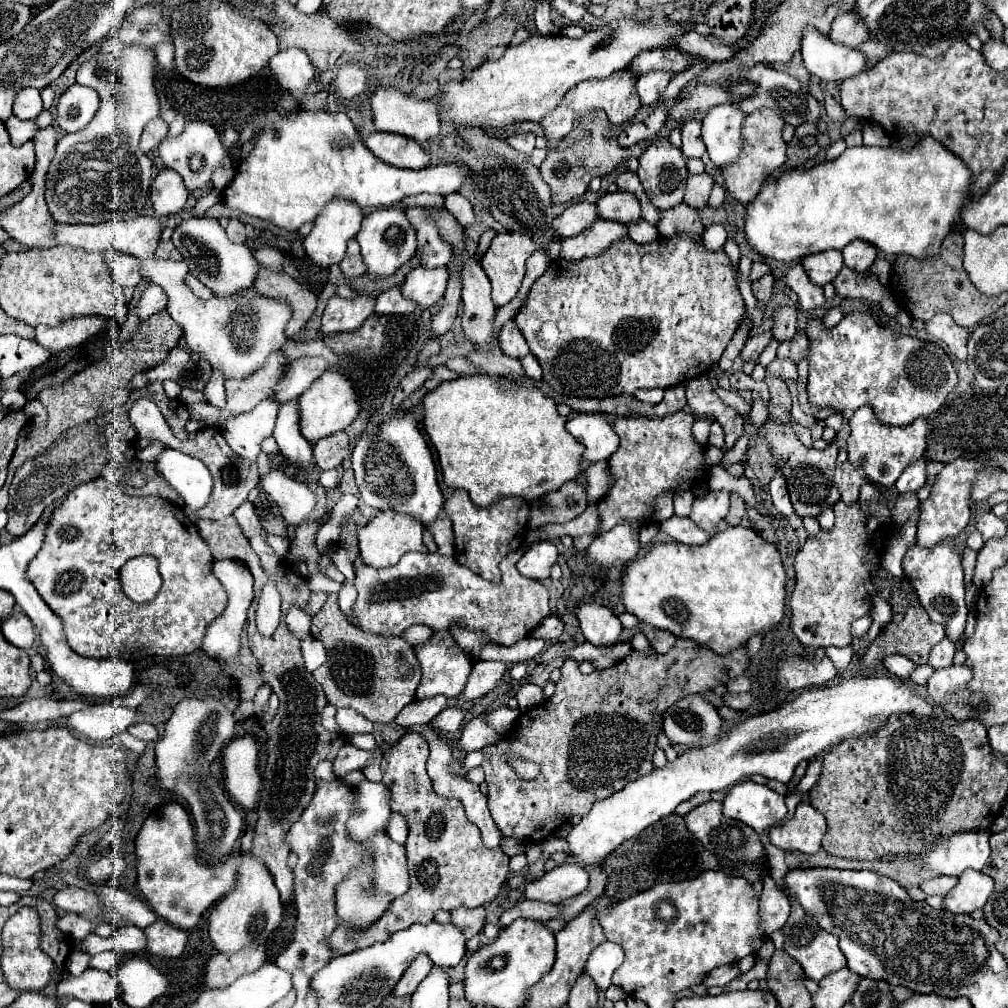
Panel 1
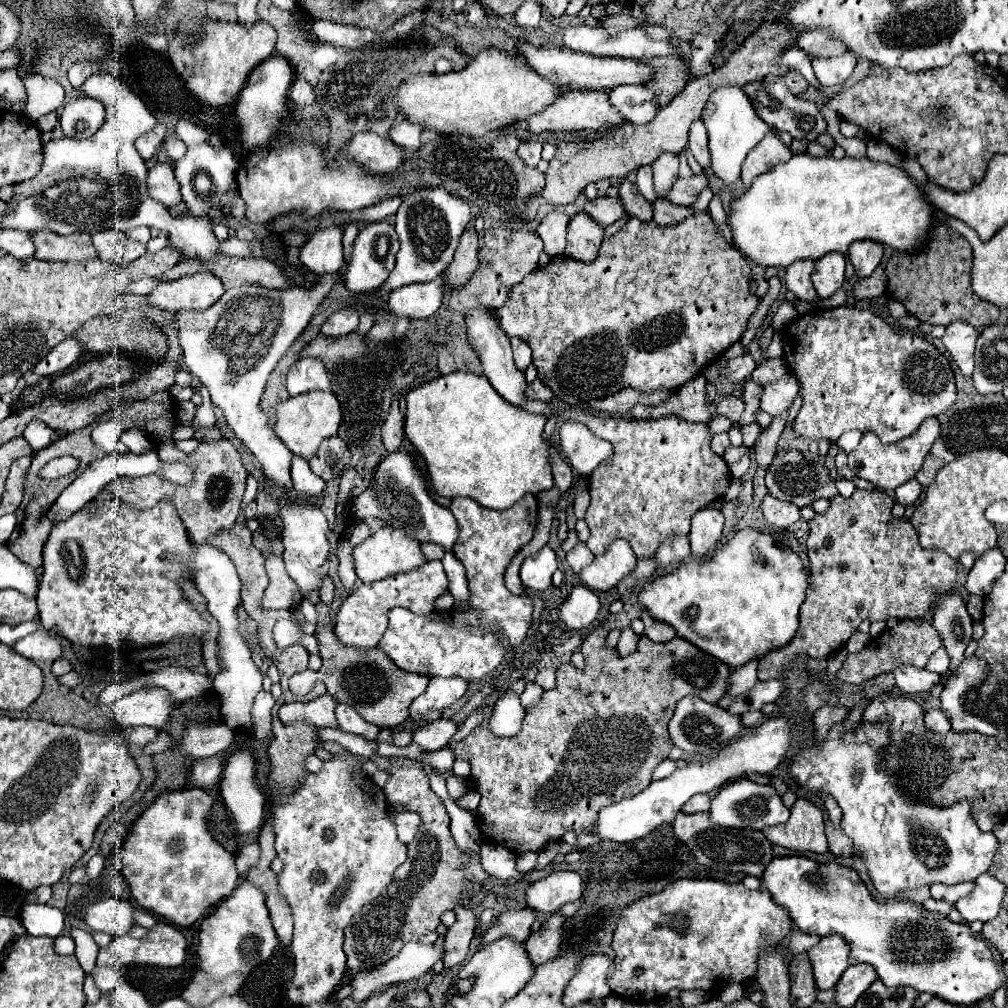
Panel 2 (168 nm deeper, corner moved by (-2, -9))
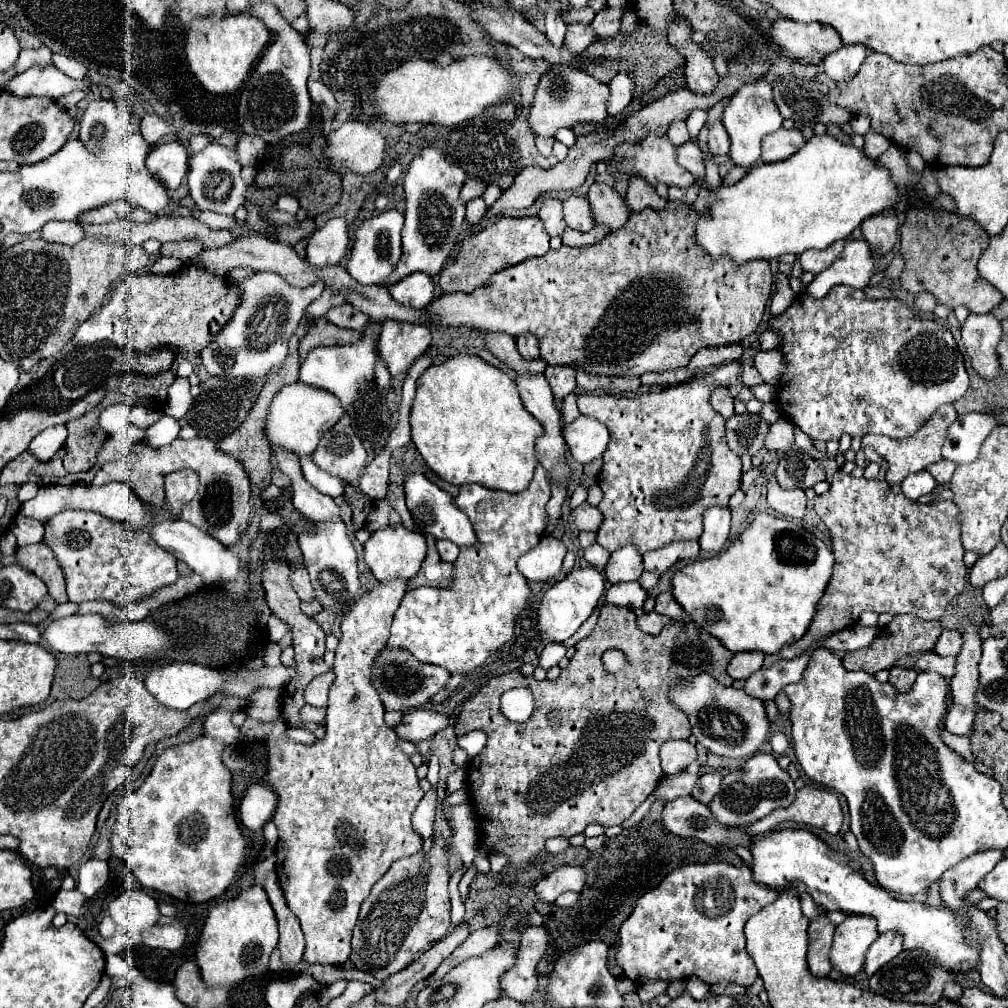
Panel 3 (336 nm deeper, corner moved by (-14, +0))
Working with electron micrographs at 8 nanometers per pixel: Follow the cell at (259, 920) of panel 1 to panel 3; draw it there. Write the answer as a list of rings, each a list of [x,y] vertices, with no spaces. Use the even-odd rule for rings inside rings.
[[[252,886],[236,898],[214,906],[202,928],[196,948],[196,964],[206,986],[234,986],[244,978],[260,976],[268,970],[270,952],[278,944],[278,924],[262,886]]]

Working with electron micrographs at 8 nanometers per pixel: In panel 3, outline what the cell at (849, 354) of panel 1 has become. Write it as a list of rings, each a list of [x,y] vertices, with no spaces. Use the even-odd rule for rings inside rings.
[[[834,286],[824,298],[810,298],[810,294],[796,294],[794,302],[780,314],[780,316],[772,316],[770,318],[770,330],[774,330],[780,336],[780,346],[778,350],[782,352],[784,360],[786,360],[786,368],[780,376],[780,382],[776,386],[776,396],[778,396],[778,406],[780,412],[790,418],[796,426],[800,426],[800,430],[810,438],[810,440],[832,440],[832,438],[840,438],[844,432],[850,436],[860,436],[860,434],[884,434],[892,440],[902,440],[902,438],[910,438],[918,432],[918,428],[922,428],[930,416],[944,404],[952,404],[956,400],[960,400],[964,396],[964,392],[968,390],[968,374],[964,368],[964,358],[958,352],[958,346],[952,338],[952,332],[944,326],[940,326],[938,322],[926,318],[915,316],[911,308],[908,308],[904,302],[900,300],[872,300],[866,296],[864,290],[856,290],[850,286]]]

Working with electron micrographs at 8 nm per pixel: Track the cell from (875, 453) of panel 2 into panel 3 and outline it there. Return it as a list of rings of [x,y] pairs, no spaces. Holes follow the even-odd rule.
[[[946,404],[946,406],[942,406],[942,408],[938,408],[936,410],[936,414],[924,424],[924,428],[920,430],[920,432],[916,432],[914,436],[910,436],[910,438],[906,438],[906,440],[892,440],[892,438],[888,438],[888,436],[872,436],[872,434],[868,434],[868,436],[864,436],[862,438],[862,448],[860,448],[860,452],[856,454],[856,464],[858,466],[862,466],[862,468],[866,468],[866,458],[864,458],[864,454],[862,454],[862,450],[866,448],[866,446],[870,446],[870,448],[874,448],[876,450],[876,454],[878,456],[882,456],[886,462],[888,462],[888,470],[886,470],[886,482],[890,482],[890,484],[900,484],[908,474],[914,474],[914,472],[920,472],[920,470],[926,470],[930,464],[934,464],[934,462],[938,462],[942,456],[940,456],[940,450],[942,450],[942,444],[944,444],[944,438],[946,438],[946,432],[948,432],[948,426],[956,420],[956,410],[954,410],[954,406],[952,404]]]

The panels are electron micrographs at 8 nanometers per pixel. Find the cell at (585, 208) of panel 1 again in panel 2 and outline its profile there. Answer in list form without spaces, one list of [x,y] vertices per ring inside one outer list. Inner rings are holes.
[[[552,211],[544,217],[544,221],[538,227],[538,235],[544,241],[544,251],[550,257],[562,255],[566,247],[566,227],[568,227],[568,215],[560,211]]]

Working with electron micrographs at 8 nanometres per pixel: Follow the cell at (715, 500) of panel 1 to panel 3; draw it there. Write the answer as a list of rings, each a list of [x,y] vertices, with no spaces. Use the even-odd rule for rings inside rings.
[[[712,506],[704,512],[704,534],[700,536],[700,548],[706,552],[720,552],[730,532],[730,510]]]

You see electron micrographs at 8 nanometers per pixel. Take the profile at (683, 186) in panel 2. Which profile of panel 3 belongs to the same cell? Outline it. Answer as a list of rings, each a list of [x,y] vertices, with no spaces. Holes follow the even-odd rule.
[[[656,134],[644,136],[642,142],[618,144],[616,152],[614,152],[614,158],[610,160],[610,168],[614,172],[626,172],[630,176],[640,176],[652,186],[666,184],[666,186],[688,188],[688,186],[692,186],[696,182],[696,178],[692,174],[688,174],[688,170],[684,170],[676,162],[676,146],[670,142],[670,138],[668,136],[656,136]]]

